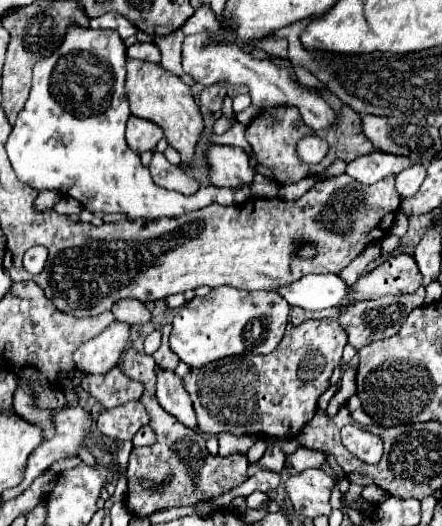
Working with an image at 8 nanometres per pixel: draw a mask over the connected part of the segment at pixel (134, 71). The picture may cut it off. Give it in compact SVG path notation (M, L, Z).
M127 58L125 66L127 66L125 90L127 90L131 114L161 126L169 146L181 152L181 160L185 164L191 164L197 140L203 132L203 118L195 104L195 98L191 96L191 88L185 86L179 76L175 76L173 72L167 72L161 64L149 64L149 62Z

